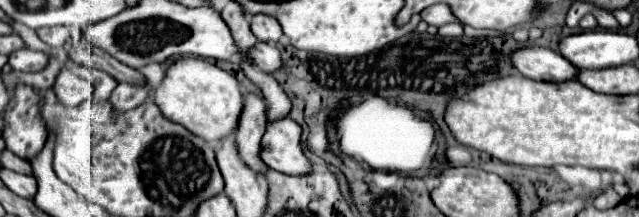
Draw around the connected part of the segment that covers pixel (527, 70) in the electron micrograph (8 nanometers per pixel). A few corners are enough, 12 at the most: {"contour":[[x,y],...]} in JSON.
{"contour":[[516,49],[510,61],[536,81],[570,81],[578,69],[558,51]]}

